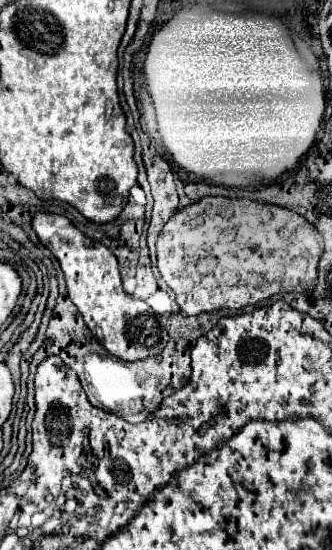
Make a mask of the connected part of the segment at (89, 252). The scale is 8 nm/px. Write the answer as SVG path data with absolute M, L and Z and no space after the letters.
M36 213L32 217L32 229L36 231L40 243L58 259L70 301L78 307L88 329L108 353L124 361L138 361L162 353L168 343L166 327L144 301L130 297L122 289L118 261L108 247L84 237L64 215Z

